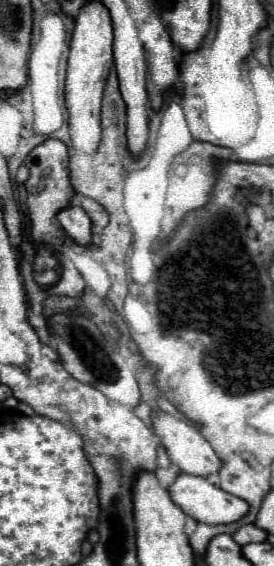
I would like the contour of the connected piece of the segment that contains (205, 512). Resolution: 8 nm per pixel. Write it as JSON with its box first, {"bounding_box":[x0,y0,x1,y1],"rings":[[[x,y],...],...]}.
{"bounding_box":[168,473,248,523],"rings":[[[180,473],[168,491],[172,501],[198,523],[234,523],[248,513],[244,499],[222,491],[198,475]]]}

